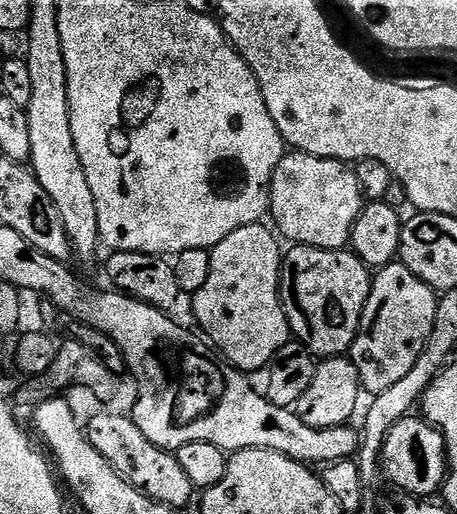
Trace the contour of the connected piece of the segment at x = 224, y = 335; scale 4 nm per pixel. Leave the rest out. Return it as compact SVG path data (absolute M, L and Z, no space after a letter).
M261 222L242 226L242 230L234 230L230 238L222 238L222 242L211 249L210 274L206 277L206 283L202 285L202 290L191 297L192 312L200 323L199 331L215 345L227 363L245 374L253 374L259 368L260 371L267 369L270 358L274 358L274 354L278 354L278 350L282 350L282 346L290 339L288 319L280 301L281 241L277 233L266 225L267 223Z

